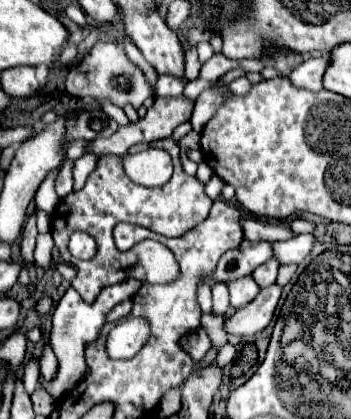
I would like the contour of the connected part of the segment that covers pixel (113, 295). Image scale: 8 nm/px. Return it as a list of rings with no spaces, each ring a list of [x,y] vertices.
[[[127,279],[124,282],[106,286],[100,296],[96,298],[94,304],[86,304],[80,294],[74,288],[68,288],[68,292],[60,298],[54,316],[52,316],[52,330],[50,330],[50,346],[60,362],[58,374],[52,382],[44,382],[44,378],[40,376],[40,382],[46,386],[46,390],[58,400],[62,398],[66,392],[70,392],[86,374],[86,362],[84,362],[84,346],[92,340],[96,340],[96,334],[100,334],[102,326],[104,326],[104,316],[108,314],[108,310],[124,300],[132,300],[132,296],[138,292],[142,284],[135,279]]]

